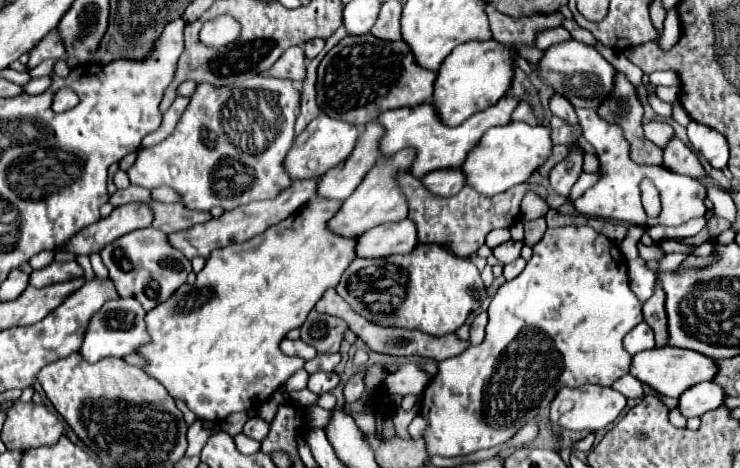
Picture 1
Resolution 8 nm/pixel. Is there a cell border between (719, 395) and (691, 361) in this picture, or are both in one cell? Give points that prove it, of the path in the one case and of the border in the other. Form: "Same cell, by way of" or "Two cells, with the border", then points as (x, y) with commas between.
Two cells, with the border (679, 398), (686, 389), (704, 381), (714, 380)

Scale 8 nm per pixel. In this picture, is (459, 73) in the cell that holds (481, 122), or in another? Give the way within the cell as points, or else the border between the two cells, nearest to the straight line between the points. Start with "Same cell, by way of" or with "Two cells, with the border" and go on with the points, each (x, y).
Two cells, with the border (431, 102), (437, 109), (440, 119), (446, 125), (455, 127), (461, 125), (472, 115), (495, 105), (502, 97), (507, 96)

